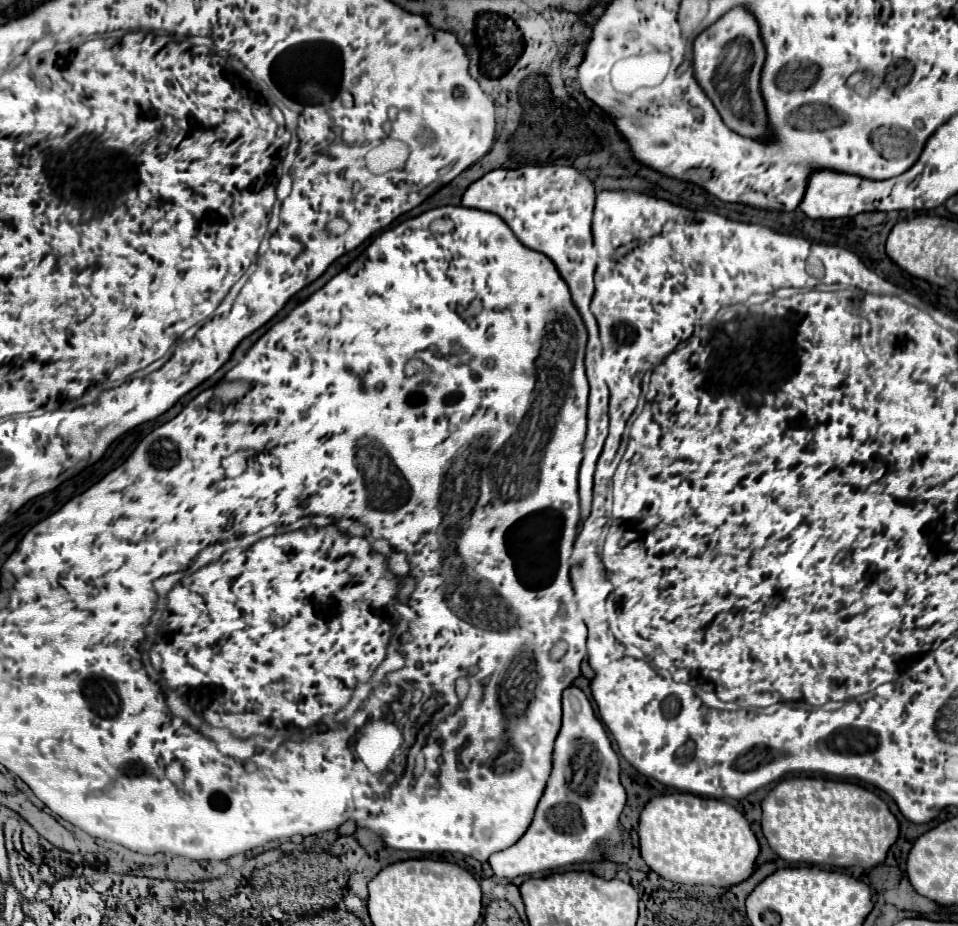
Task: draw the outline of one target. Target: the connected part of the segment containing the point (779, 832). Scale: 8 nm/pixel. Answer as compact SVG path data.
M798 776L784 779L768 792L762 800L762 832L770 848L786 862L808 862L836 868L874 868L886 860L888 848L898 838L898 820L888 810L886 802L880 800L874 792L862 788L860 784Z

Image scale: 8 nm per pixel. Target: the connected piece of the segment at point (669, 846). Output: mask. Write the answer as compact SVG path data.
M684 792L652 798L640 812L638 838L642 860L650 870L670 882L690 886L734 886L752 874L760 852L748 820L734 806Z

